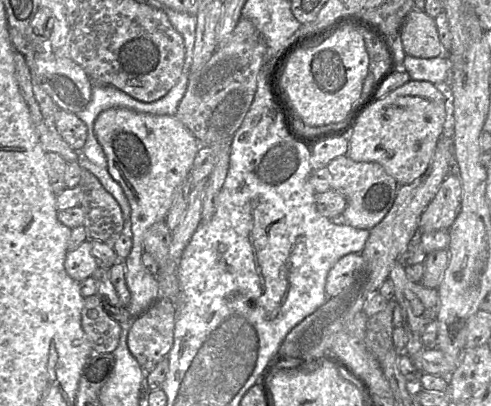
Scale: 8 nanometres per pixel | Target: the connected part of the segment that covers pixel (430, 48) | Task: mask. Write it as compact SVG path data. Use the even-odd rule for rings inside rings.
M413 9L405 18L400 36L406 55L431 59L444 54L435 18Z

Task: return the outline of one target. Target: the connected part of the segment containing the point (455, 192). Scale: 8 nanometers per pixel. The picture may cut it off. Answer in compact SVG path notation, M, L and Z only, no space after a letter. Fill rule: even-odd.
M451 172L423 211L419 220L419 233L449 230L458 215L461 198L461 180L456 172Z

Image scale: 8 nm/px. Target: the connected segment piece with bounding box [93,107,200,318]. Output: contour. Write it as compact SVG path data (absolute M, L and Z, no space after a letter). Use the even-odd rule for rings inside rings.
M122 107L101 112L93 128L106 155L107 169L122 187L131 207L133 246L124 265L131 295L126 308L136 318L159 298L158 282L142 264L144 235L155 223L165 220L177 190L190 176L200 143L175 115L146 114Z

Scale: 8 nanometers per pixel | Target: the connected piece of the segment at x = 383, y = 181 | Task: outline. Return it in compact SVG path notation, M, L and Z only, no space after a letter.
M344 155L329 162L327 169L331 176L330 190L341 193L347 201L342 214L347 225L369 231L383 220L393 205L399 184L380 164L356 162Z

